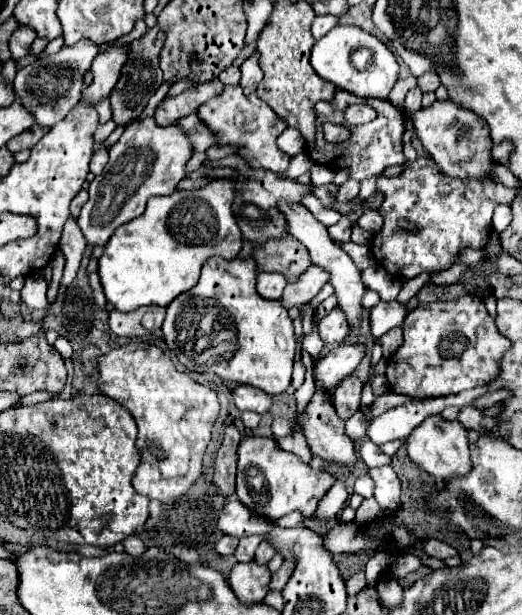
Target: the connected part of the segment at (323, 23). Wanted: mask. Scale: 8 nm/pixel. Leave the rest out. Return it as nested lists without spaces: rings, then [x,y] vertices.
[[[316,16],[312,22],[312,34],[316,40],[320,40],[322,36],[326,36],[334,26],[338,24],[336,16]]]

